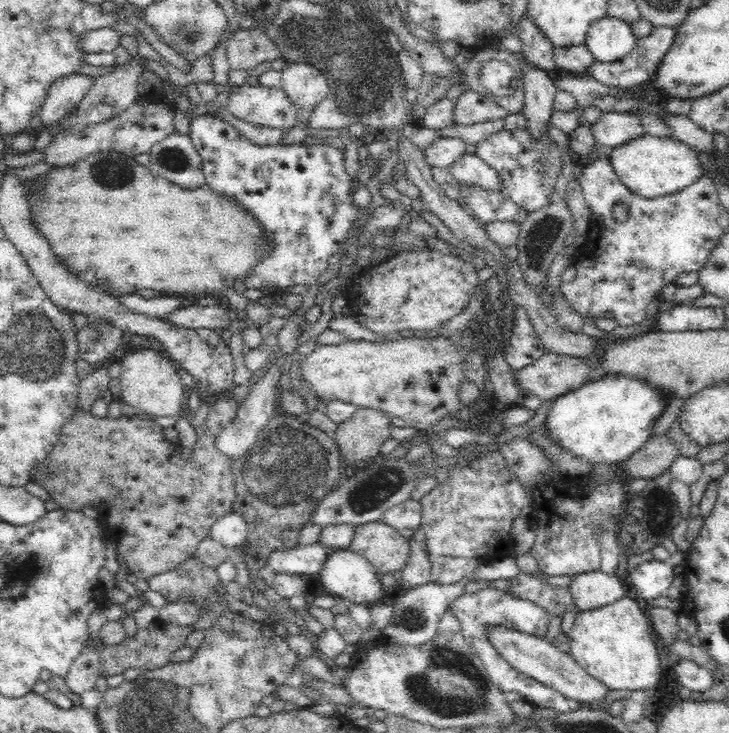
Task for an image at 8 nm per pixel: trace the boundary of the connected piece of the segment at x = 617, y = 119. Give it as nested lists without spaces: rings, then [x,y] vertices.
[[[604,112],[591,127],[592,135],[598,144],[610,148],[620,146],[645,133],[640,119],[629,112]]]

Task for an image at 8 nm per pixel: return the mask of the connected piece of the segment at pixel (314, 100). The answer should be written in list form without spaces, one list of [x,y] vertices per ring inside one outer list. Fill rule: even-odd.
[[[287,63],[281,70],[281,89],[297,109],[311,111],[327,96],[327,77],[312,64]]]

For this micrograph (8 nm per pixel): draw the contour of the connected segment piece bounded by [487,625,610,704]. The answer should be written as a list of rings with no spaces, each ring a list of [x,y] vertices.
[[[488,626],[488,640],[498,651],[498,654],[515,668],[520,674],[535,678],[538,682],[553,688],[566,698],[586,702],[602,701],[610,691],[596,678],[592,678],[576,661],[567,653],[560,651],[545,637],[536,637],[504,626]]]

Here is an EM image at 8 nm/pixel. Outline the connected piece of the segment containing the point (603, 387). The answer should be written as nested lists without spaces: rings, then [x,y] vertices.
[[[604,375],[554,399],[544,426],[558,446],[591,466],[618,465],[654,434],[658,416],[669,403],[661,390],[638,378]]]

